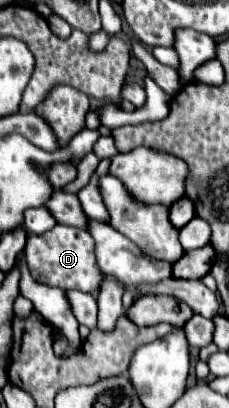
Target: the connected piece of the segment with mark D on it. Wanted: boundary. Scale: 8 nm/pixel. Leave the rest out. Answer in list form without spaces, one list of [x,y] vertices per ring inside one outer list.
[[[57,224],[45,234],[31,236],[25,246],[25,258],[33,278],[37,278],[37,282],[45,282],[47,286],[57,286],[63,290],[81,290],[89,294],[97,292],[101,286],[101,272],[93,252],[93,238],[81,228]]]

